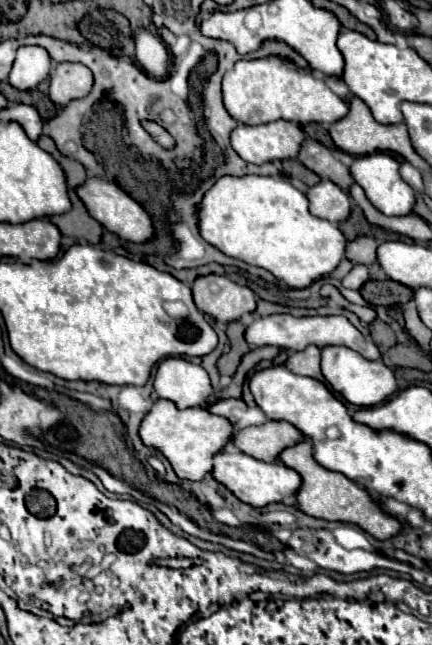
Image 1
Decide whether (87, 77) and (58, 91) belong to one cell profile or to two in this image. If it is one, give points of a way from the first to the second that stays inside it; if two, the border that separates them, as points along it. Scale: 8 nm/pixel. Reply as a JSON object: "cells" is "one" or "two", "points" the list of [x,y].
{"cells":"one","points":[[72,86]]}

